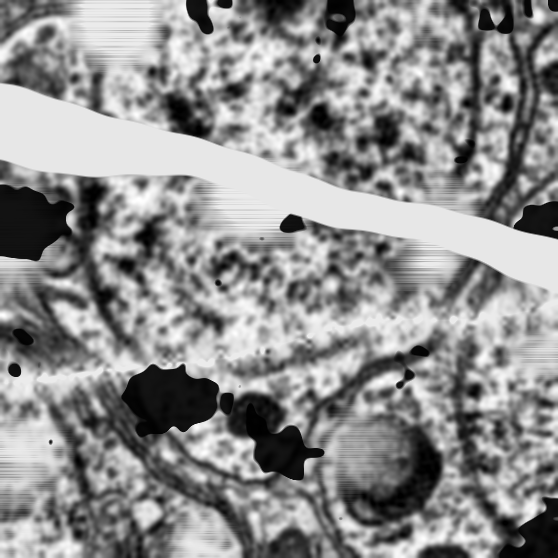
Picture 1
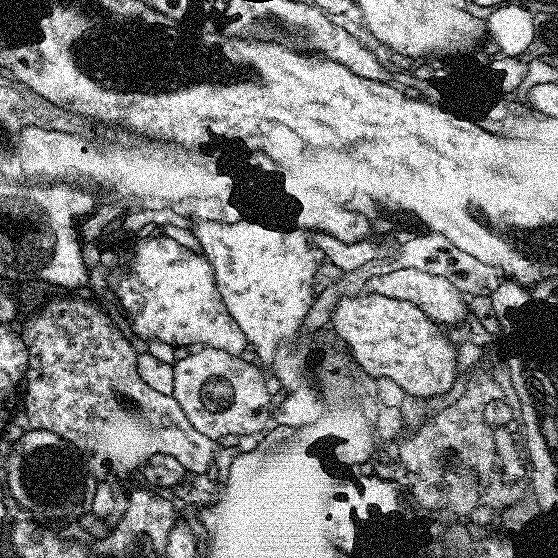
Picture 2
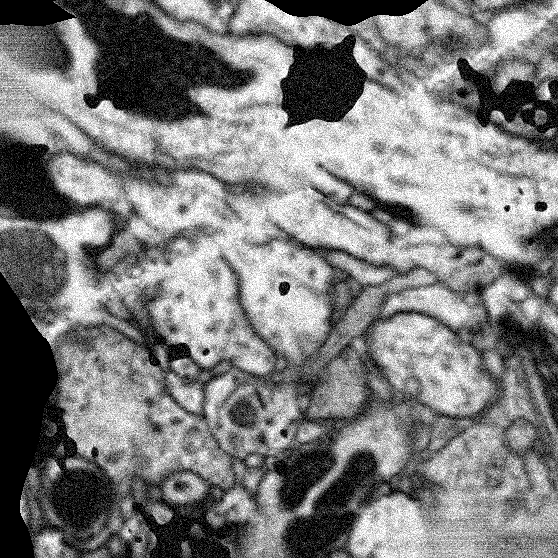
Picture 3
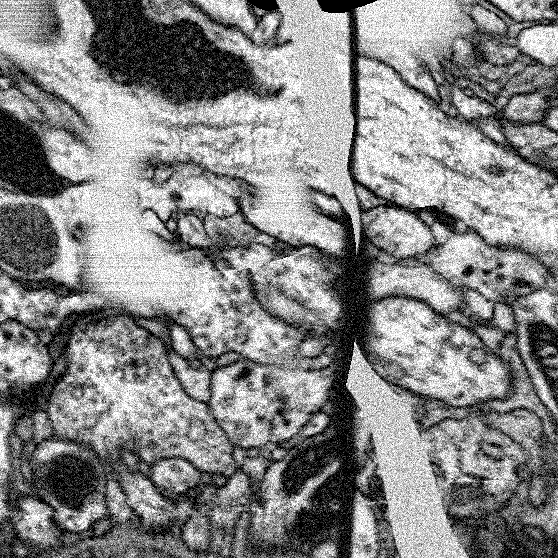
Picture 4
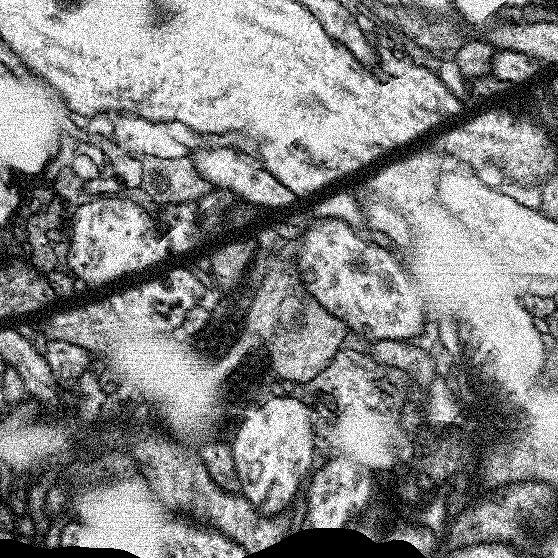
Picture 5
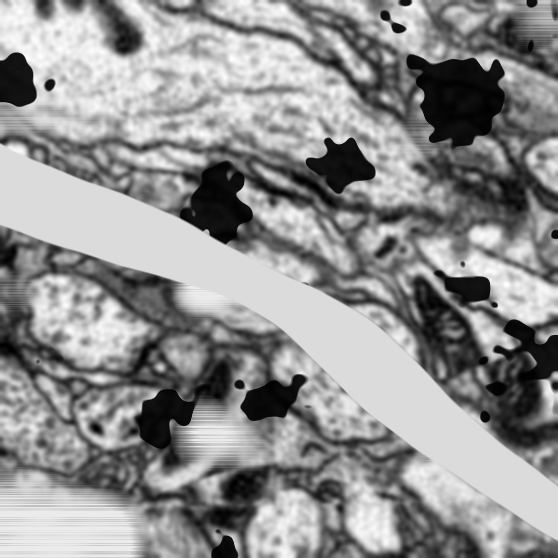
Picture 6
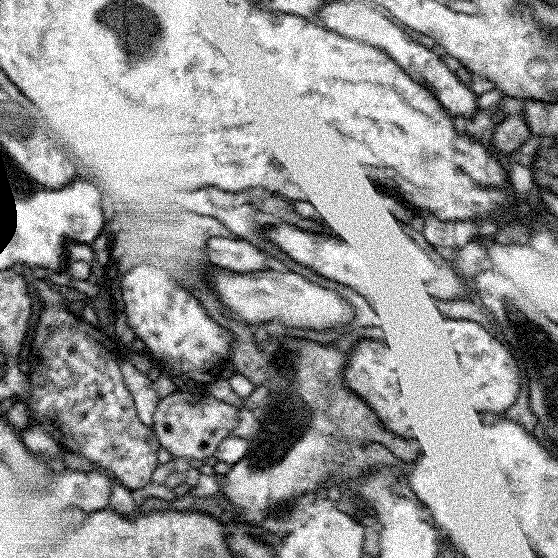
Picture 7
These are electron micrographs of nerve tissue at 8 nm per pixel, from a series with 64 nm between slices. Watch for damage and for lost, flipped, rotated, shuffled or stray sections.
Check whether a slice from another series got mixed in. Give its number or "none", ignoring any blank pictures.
1

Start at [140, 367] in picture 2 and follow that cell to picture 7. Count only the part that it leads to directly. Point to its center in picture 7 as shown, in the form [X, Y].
[141, 387]

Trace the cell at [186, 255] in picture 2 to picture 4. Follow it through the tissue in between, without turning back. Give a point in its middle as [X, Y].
[207, 295]

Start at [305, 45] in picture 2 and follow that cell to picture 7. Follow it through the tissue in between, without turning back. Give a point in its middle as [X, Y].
[356, 21]

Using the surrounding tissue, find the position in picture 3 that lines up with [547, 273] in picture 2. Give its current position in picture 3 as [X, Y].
[542, 268]

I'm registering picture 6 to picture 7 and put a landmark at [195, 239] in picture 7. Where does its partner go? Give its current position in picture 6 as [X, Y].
[164, 196]

